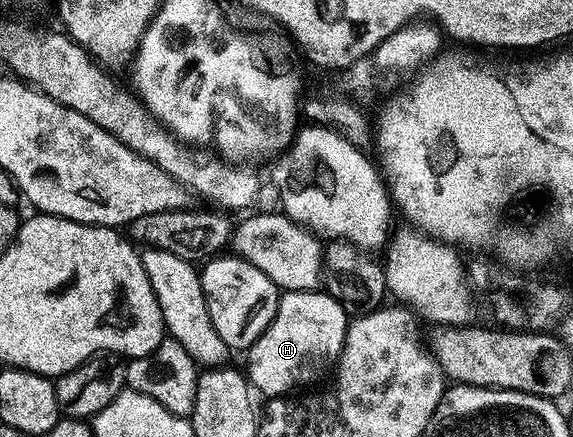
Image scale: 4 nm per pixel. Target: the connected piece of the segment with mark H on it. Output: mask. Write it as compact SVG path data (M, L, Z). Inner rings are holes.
M327 291L284 292L268 328L247 349L246 376L251 387L264 398L279 398L303 384L318 383L339 365L349 323L343 304Z

